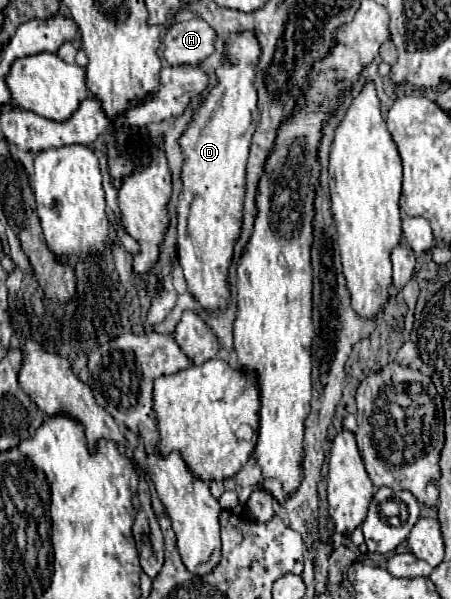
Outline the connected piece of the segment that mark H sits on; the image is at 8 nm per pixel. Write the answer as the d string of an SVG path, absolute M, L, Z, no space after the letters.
M201 18L179 20L165 32L163 44L169 64L199 64L215 52L215 30Z

